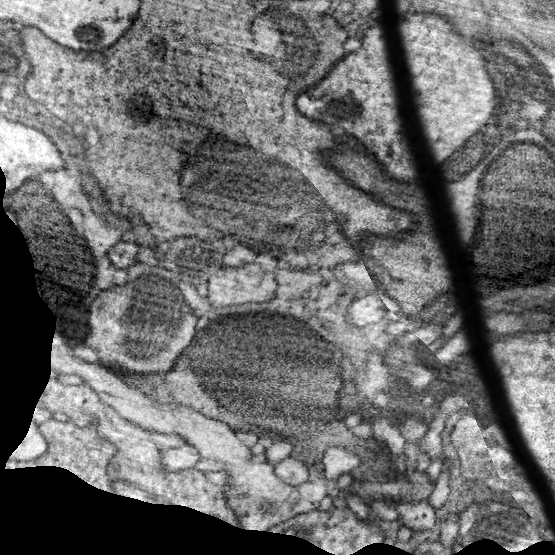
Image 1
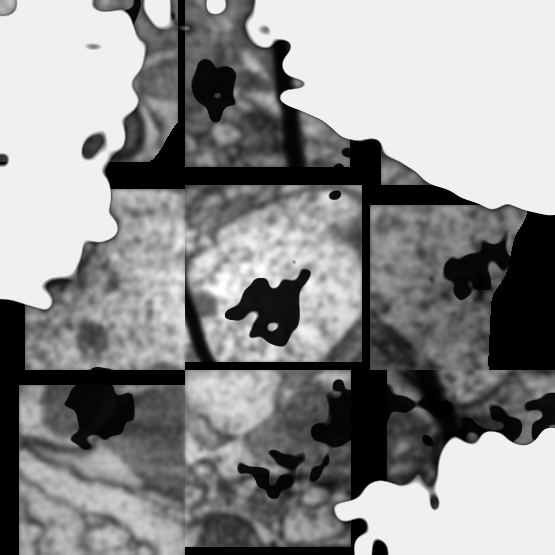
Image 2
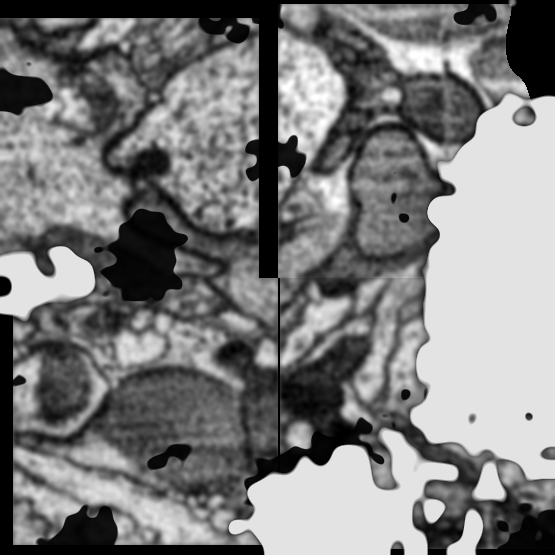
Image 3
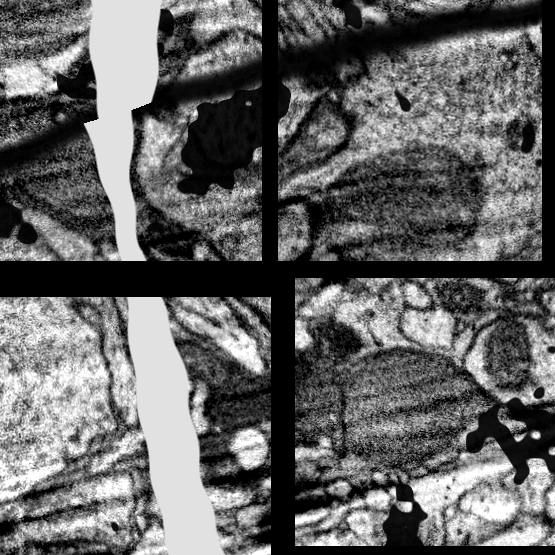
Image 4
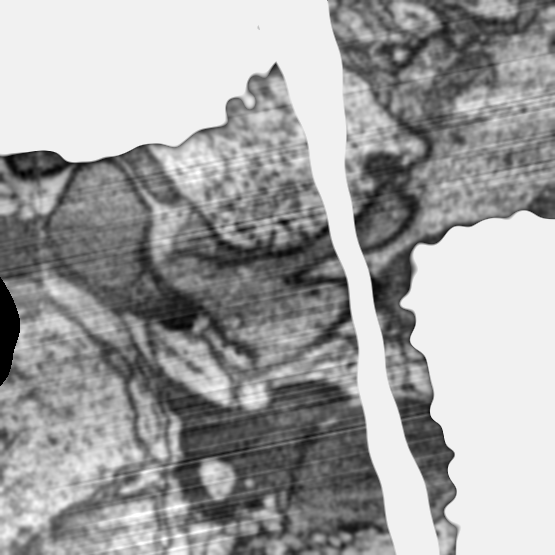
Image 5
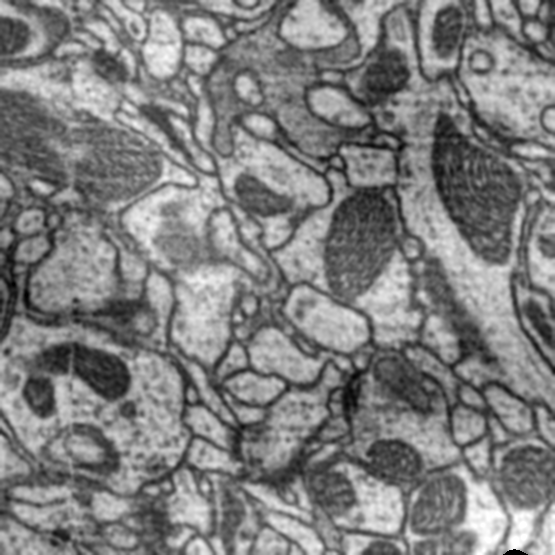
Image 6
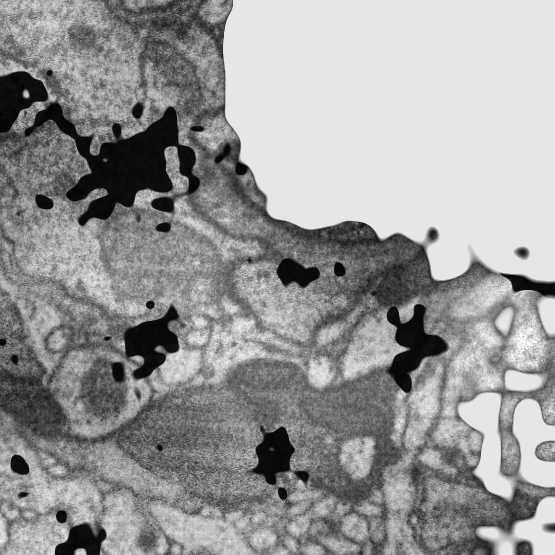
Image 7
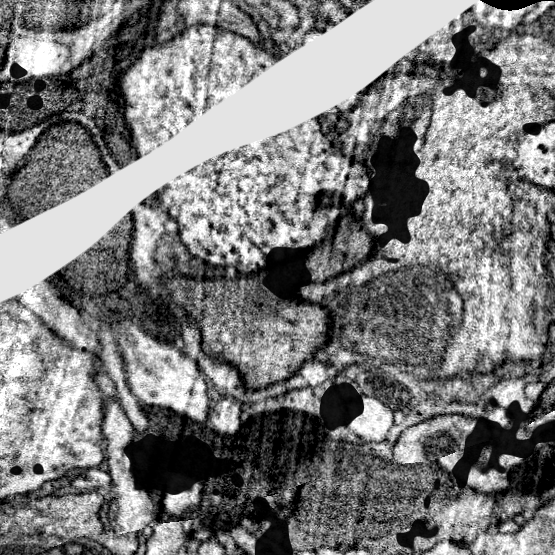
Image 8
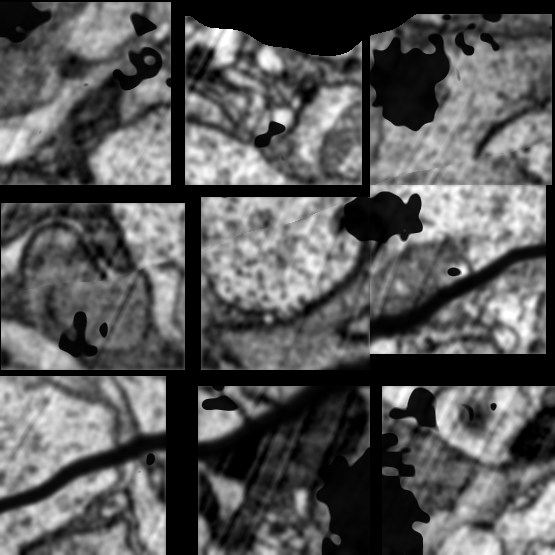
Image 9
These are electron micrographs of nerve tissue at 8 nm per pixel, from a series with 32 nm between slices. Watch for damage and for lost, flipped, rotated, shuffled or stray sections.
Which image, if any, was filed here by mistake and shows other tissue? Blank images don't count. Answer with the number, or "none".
6

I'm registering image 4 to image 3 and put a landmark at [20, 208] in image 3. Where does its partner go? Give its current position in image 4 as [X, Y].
[479, 130]

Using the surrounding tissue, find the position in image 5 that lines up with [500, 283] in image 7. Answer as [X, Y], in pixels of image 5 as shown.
[80, 302]

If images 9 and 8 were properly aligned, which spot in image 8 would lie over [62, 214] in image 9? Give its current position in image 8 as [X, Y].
[81, 111]

